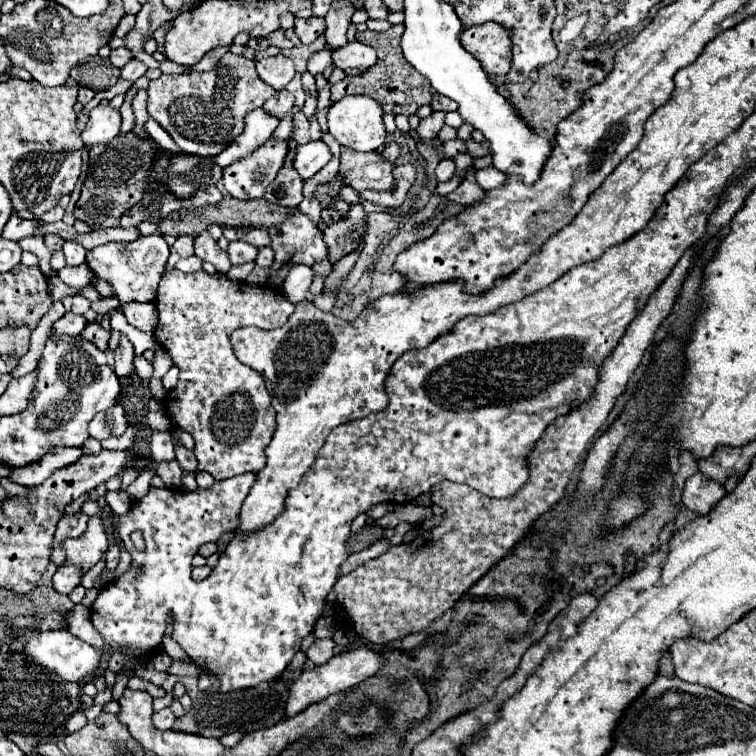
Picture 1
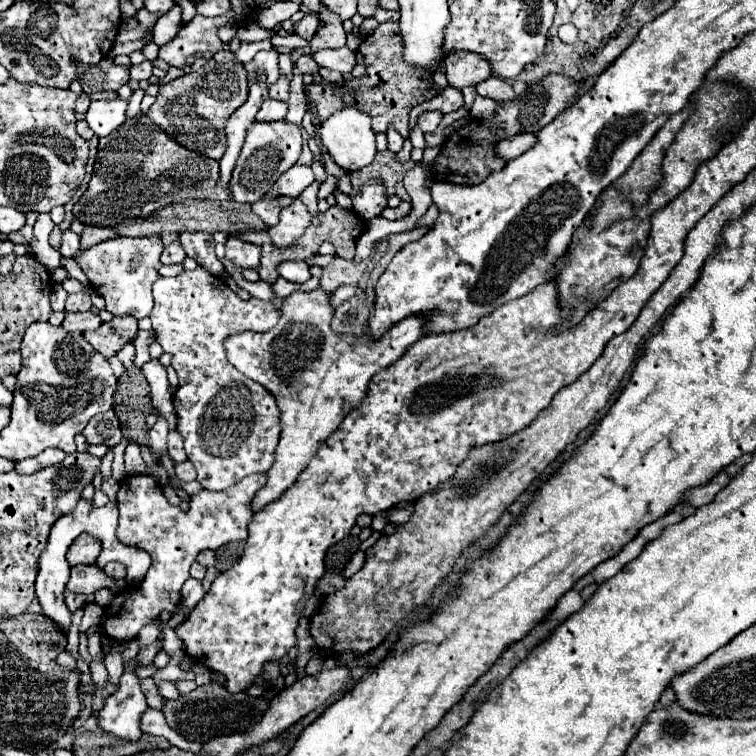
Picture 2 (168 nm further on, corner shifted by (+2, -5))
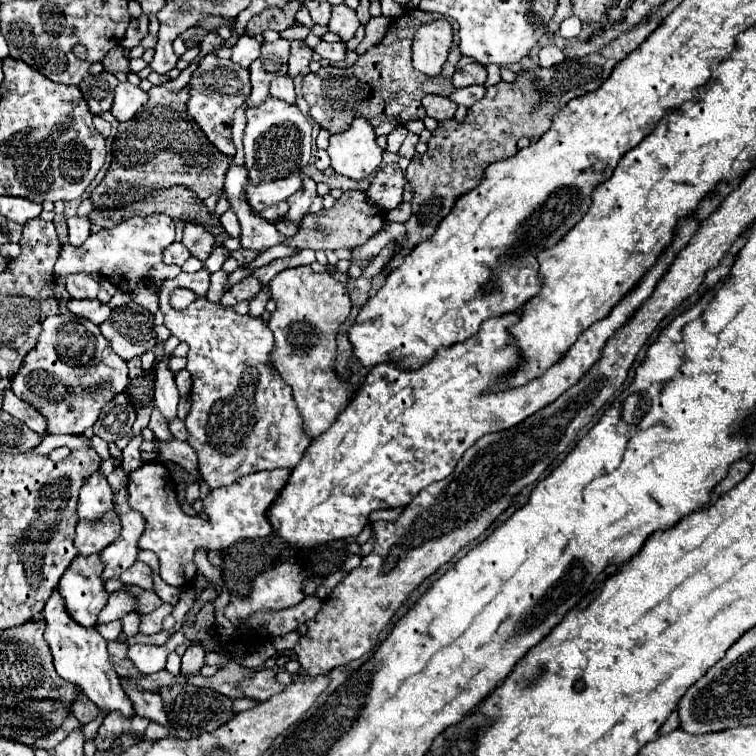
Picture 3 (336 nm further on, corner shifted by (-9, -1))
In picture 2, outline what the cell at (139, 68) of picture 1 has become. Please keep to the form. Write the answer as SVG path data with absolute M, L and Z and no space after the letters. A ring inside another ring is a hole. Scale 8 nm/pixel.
M144 60L138 66L130 66L130 78L134 80L148 80L152 76L152 62Z

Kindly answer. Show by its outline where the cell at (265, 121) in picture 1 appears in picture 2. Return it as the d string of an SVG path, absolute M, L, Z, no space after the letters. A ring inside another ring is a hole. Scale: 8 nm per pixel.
M266 98L256 120L282 120L286 116L288 104L282 100L274 100L274 98Z

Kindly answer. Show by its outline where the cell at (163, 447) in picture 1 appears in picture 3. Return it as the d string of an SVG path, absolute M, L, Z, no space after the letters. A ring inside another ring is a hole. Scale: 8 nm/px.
M165 356L161 362L157 362L155 370L155 408L165 416L167 422L173 422L177 418L177 404L179 404L179 392L173 380L173 374L167 368L169 356Z

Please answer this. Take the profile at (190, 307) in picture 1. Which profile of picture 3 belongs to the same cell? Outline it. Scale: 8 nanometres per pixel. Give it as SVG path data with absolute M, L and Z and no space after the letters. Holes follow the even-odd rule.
M201 268L199 272L181 272L177 278L165 280L159 288L159 310L165 314L165 326L171 330L171 334L189 346L185 368L191 372L193 388L191 412L185 420L185 426L189 430L187 442L195 448L199 456L199 470L203 480L211 488L223 488L227 484L235 484L235 480L251 472L297 466L311 440L301 428L301 416L293 402L289 384L273 370L269 362L269 352L273 348L273 332L269 332L267 322L263 320L263 316L237 314L231 306L211 302L207 298L209 278L211 274ZM181 286L193 290L197 298L185 310L173 310L169 304L169 296L175 288Z

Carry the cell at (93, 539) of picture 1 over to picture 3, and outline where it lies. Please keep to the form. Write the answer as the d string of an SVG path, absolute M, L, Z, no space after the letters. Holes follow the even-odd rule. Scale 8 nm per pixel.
M109 514L107 520L103 522L81 522L77 524L75 532L75 548L83 556L91 556L93 552L101 552L107 548L113 540L119 538L121 532L121 522L115 514Z

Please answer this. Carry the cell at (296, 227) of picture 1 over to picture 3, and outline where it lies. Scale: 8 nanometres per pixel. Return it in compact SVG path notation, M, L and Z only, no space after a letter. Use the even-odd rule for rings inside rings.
M305 176L305 186L303 186L303 190L299 190L299 192L295 192L291 198L287 198L287 202L289 202L289 212L287 212L287 220L289 222L293 222L293 224L301 224L301 220L303 220L303 216L309 212L309 208L311 208L311 202L313 202L313 198L317 196L317 186L315 186L315 182L311 180L311 178L307 178Z

